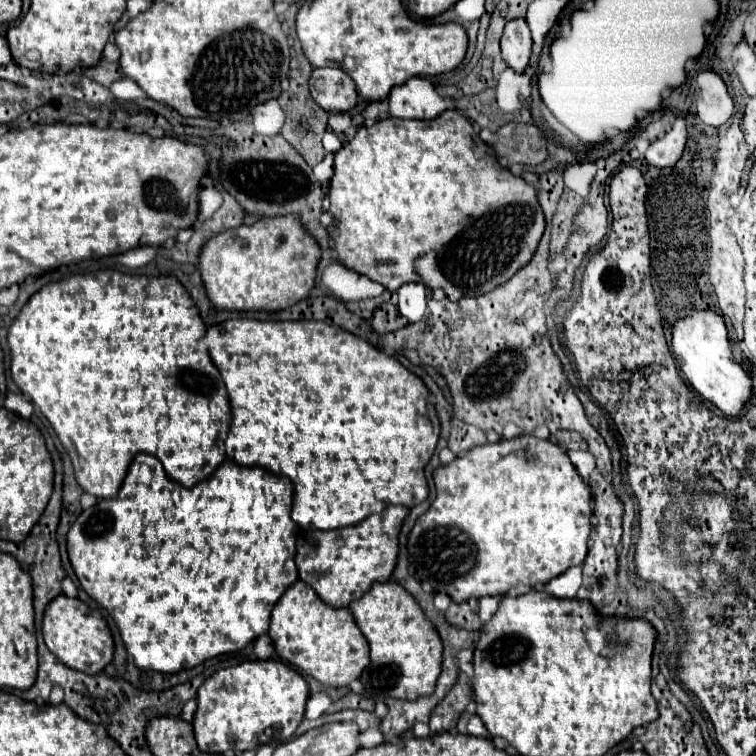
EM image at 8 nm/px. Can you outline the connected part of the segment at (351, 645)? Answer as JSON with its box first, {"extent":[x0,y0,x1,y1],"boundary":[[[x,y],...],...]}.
{"extent":[267,579,369,687],"boundary":[[[301,579],[295,581],[273,607],[267,635],[283,663],[301,669],[323,687],[347,687],[369,665],[369,645],[359,633],[349,609],[327,607]]]}

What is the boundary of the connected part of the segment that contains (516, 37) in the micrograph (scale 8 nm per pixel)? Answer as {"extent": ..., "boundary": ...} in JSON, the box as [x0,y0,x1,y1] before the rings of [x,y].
{"extent":[501,19,531,73],"boundary":[[[525,19],[507,21],[503,37],[501,37],[501,53],[505,63],[513,71],[517,73],[525,71],[529,63],[529,55],[531,55],[531,33]]]}

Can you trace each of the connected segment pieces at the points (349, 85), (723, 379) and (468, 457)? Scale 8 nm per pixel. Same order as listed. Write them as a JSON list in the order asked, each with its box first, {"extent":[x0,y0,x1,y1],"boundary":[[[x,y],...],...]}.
[{"extent":[309,67,357,111],"boundary":[[[337,67],[313,69],[309,79],[309,91],[313,101],[325,111],[349,111],[357,103],[355,85],[347,73]]]},{"extent":[671,309,751,417],"boundary":[[[691,309],[689,315],[671,325],[671,353],[685,373],[691,387],[707,401],[717,405],[727,417],[737,417],[743,403],[751,397],[751,379],[733,359],[725,321],[715,311]]]},{"extent":[407,435,591,603],"boundary":[[[521,435],[509,441],[499,441],[499,443],[487,443],[487,445],[479,445],[469,449],[465,455],[457,455],[451,463],[447,465],[439,465],[433,471],[433,481],[435,481],[435,501],[433,505],[415,521],[409,537],[407,537],[407,551],[409,551],[409,559],[415,567],[415,575],[421,581],[427,581],[435,593],[447,593],[455,603],[463,603],[469,599],[481,599],[485,595],[501,595],[507,593],[511,587],[515,585],[535,585],[535,583],[547,583],[549,579],[565,573],[569,567],[573,565],[581,565],[585,555],[587,555],[587,537],[591,531],[591,523],[589,523],[589,515],[591,515],[591,507],[589,507],[589,499],[591,499],[591,491],[585,485],[585,481],[579,477],[579,473],[575,471],[573,463],[569,461],[567,453],[551,443],[551,441],[543,441],[535,435]]]}]

